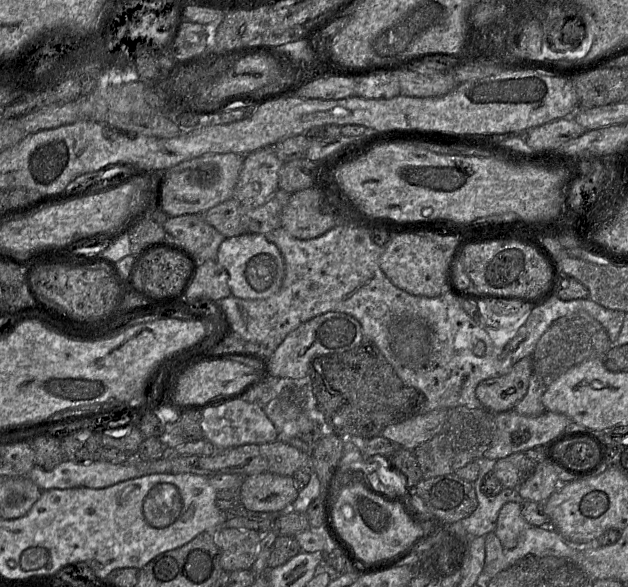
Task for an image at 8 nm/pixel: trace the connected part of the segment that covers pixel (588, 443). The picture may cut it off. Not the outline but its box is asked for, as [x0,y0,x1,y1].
[550,437,599,470]

